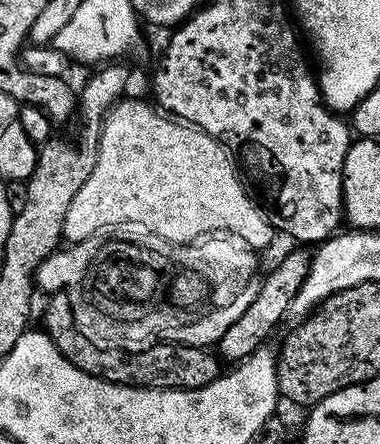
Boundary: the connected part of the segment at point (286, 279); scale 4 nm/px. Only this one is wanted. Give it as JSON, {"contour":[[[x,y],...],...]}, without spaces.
{"contour":[[[305,253],[303,254],[287,254],[279,262],[279,267],[276,270],[271,270],[267,275],[262,275],[260,291],[254,297],[253,304],[249,305],[244,313],[232,325],[229,330],[225,332],[223,337],[219,340],[217,345],[217,354],[224,363],[238,364],[247,361],[250,354],[255,354],[257,348],[261,348],[268,341],[267,337],[275,330],[275,325],[282,320],[283,317],[288,317],[291,305],[293,304],[293,296],[297,296],[297,292],[301,292],[301,284],[305,284],[307,273],[311,267],[311,259]]]}

